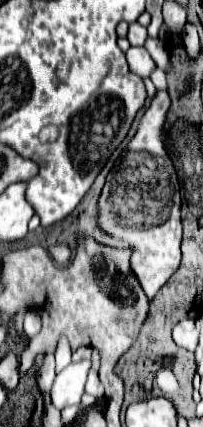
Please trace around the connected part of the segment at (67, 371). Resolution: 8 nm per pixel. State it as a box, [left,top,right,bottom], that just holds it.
[52,360,92,410]

